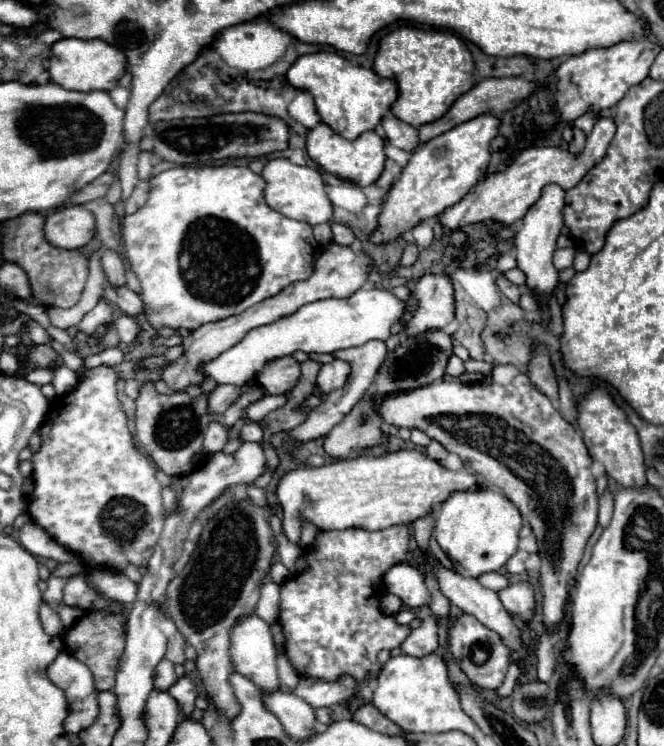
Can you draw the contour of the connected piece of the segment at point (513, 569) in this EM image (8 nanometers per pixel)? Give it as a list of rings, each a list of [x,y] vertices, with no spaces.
[[[518,550],[508,562],[506,562],[506,570],[510,572],[510,574],[522,574],[522,572],[526,572],[526,566],[524,566],[524,562],[528,560],[528,552],[524,552],[524,550]]]

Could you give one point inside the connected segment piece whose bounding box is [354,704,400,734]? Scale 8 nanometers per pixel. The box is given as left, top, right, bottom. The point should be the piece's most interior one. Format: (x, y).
(369, 715)

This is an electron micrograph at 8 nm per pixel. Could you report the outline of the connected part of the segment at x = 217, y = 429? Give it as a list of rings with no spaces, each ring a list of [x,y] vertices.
[[[212,422],[204,432],[204,452],[206,454],[220,452],[226,442],[228,442],[228,430],[220,422]]]

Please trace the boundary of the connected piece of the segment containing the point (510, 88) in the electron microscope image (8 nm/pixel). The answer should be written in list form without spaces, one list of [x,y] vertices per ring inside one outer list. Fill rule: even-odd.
[[[486,78],[482,80],[480,84],[476,84],[470,92],[466,92],[464,96],[460,96],[456,100],[456,104],[436,122],[430,122],[430,124],[424,124],[418,128],[418,134],[420,134],[420,140],[426,142],[426,140],[432,140],[436,138],[438,134],[462,124],[462,122],[468,122],[476,116],[482,116],[482,114],[502,114],[510,108],[514,108],[516,104],[520,104],[524,98],[528,98],[532,92],[534,92],[536,84],[534,82],[528,82],[524,78]]]

